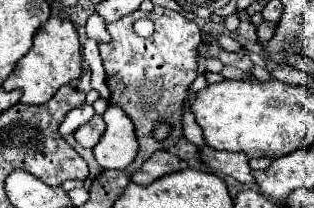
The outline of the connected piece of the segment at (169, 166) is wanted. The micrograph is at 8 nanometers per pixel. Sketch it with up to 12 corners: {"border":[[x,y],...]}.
{"border":[[167,151],[153,153],[133,183],[149,185],[155,179],[185,169],[187,163]]}

